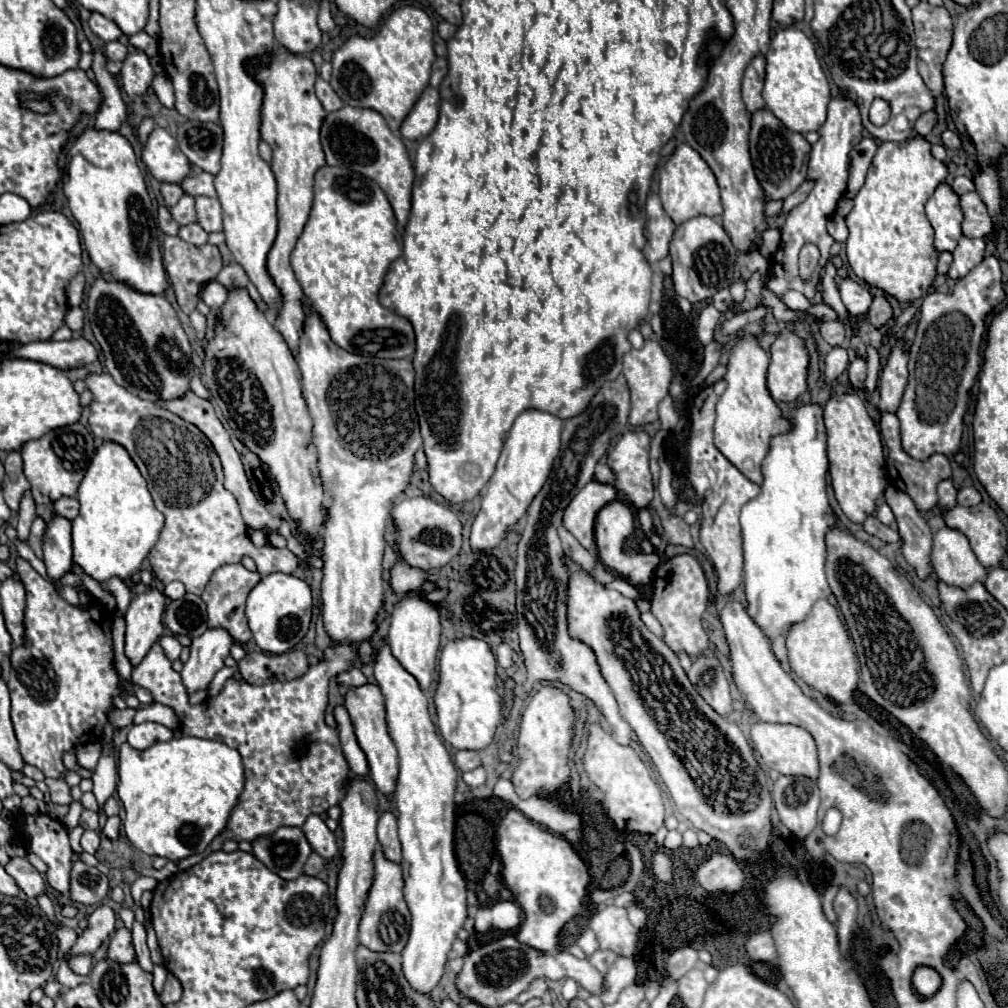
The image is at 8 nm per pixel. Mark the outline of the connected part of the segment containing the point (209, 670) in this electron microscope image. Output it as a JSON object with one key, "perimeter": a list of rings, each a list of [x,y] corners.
{"perimeter":[[[208,629],[204,635],[194,637],[190,645],[190,659],[184,663],[182,685],[188,693],[206,689],[212,677],[224,667],[224,659],[230,655],[232,639],[228,631]]]}

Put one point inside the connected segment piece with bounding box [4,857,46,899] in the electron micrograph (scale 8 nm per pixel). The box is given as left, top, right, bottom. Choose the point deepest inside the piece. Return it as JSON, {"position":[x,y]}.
{"position":[29,880]}

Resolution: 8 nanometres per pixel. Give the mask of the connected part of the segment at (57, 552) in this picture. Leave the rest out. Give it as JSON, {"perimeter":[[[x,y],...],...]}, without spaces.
{"perimeter":[[[54,517],[48,533],[46,533],[46,541],[44,541],[44,565],[46,565],[46,573],[48,579],[56,585],[72,567],[72,543],[70,543],[70,527],[72,523],[68,519],[62,517]]]}

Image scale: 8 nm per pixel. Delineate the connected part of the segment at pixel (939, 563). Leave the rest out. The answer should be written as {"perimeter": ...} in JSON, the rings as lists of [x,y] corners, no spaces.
{"perimeter":[[[942,527],[934,535],[932,565],[938,579],[952,587],[968,589],[974,581],[986,579],[986,569],[970,551],[968,539],[950,527]]]}

